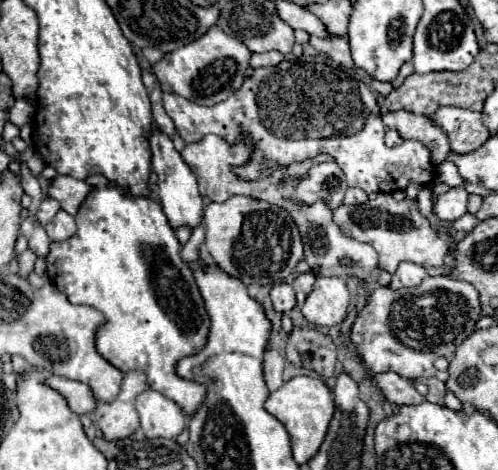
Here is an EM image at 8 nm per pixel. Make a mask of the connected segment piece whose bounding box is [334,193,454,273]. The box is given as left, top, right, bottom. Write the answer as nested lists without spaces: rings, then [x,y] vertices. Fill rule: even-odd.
[[[378,193],[376,199],[362,205],[340,205],[334,211],[334,223],[344,231],[344,235],[370,243],[378,253],[380,269],[390,273],[394,273],[402,261],[418,263],[422,267],[442,267],[446,265],[448,253],[454,245],[452,235],[446,229],[434,229],[418,211],[414,199],[394,201],[390,193]]]

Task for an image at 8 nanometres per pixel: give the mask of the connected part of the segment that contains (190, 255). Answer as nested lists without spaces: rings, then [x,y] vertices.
[[[199,225],[193,230],[193,233],[188,242],[182,246],[181,257],[185,263],[196,261],[200,256],[200,250],[205,240],[205,230],[202,225]]]

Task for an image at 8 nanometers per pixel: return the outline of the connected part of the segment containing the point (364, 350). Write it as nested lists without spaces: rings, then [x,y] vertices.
[[[426,277],[418,287],[408,289],[390,289],[390,287],[376,287],[366,307],[358,313],[354,325],[352,325],[352,343],[356,351],[362,355],[364,363],[374,371],[394,371],[402,379],[428,379],[436,375],[434,361],[438,357],[450,359],[456,351],[456,347],[476,329],[476,323],[480,319],[480,295],[474,285],[460,279],[450,277]]]

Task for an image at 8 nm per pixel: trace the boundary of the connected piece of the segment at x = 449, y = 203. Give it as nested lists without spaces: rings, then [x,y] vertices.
[[[452,187],[448,193],[438,195],[434,203],[434,213],[442,221],[456,221],[466,213],[468,205],[468,191],[464,187]]]

